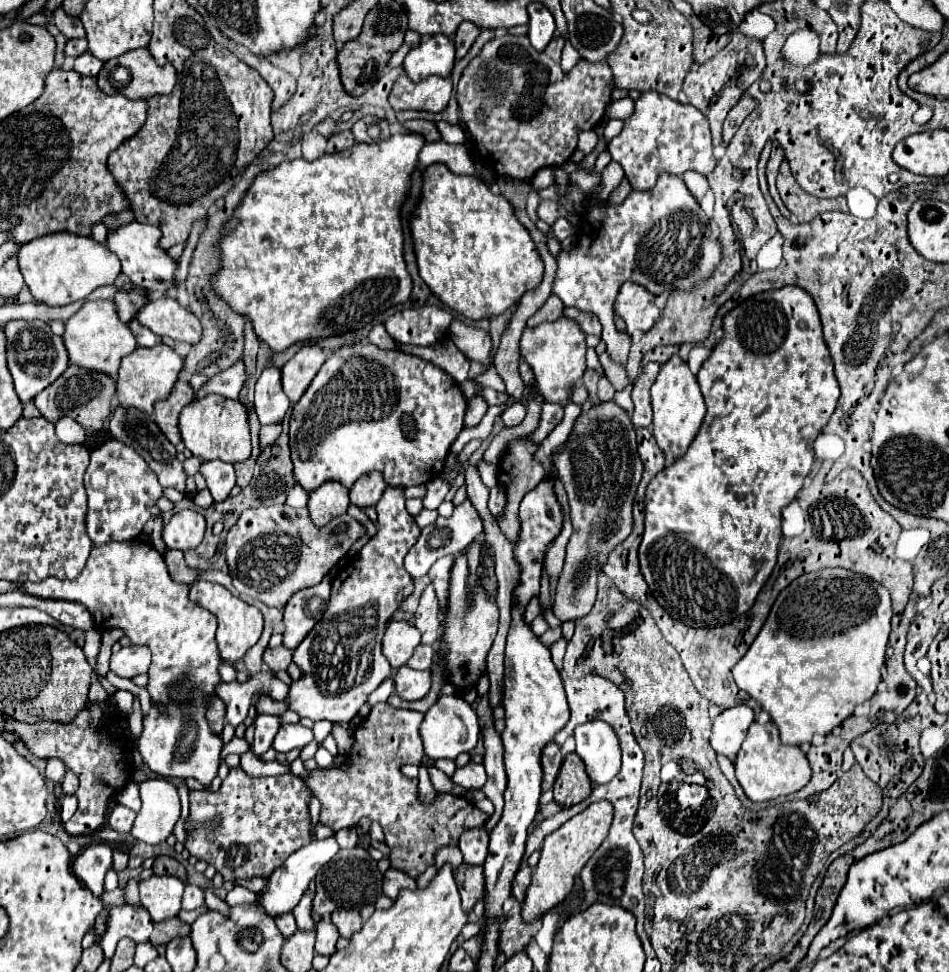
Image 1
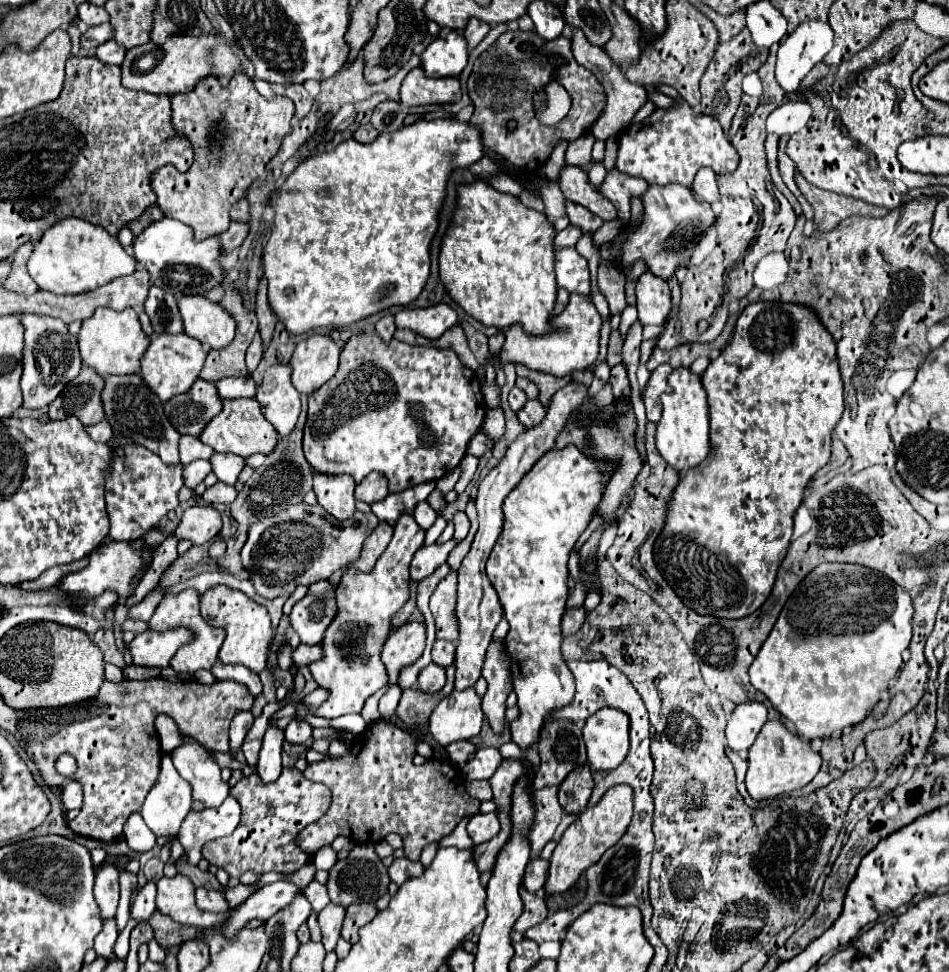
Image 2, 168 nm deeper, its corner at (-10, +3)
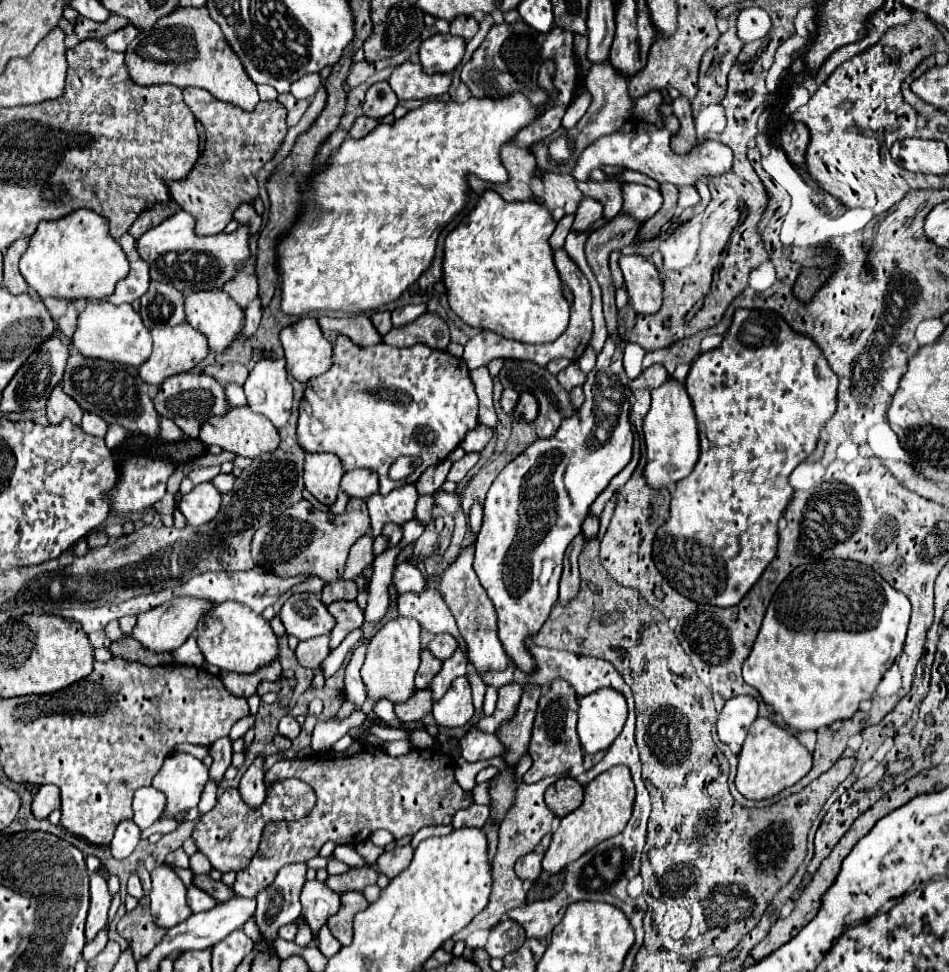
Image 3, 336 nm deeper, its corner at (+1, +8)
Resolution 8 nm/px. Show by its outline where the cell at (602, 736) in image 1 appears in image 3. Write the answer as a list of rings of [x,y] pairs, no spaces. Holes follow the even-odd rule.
[[[600,688],[580,698],[578,738],[586,754],[606,750],[622,732],[628,716],[626,698],[614,688]]]

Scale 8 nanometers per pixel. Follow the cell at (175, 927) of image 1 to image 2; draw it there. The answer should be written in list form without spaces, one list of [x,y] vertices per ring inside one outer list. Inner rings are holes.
[[[155,911],[153,917],[149,919],[149,925],[153,927],[155,931],[155,939],[161,947],[173,947],[173,945],[181,945],[189,939],[195,939],[197,935],[197,929],[191,927],[191,925],[181,925],[181,923],[175,923],[171,917],[165,917],[163,913]]]

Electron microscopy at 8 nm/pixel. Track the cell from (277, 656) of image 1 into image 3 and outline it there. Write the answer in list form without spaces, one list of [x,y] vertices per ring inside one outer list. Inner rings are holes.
[[[318,636],[310,638],[306,642],[300,642],[296,648],[296,658],[304,668],[318,670],[320,662],[330,654],[330,638],[328,636]]]

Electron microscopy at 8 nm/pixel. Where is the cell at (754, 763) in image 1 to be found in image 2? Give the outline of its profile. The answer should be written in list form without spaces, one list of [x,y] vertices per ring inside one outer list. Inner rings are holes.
[[[767,721],[749,749],[747,769],[747,791],[755,801],[771,799],[781,793],[789,793],[805,787],[821,769],[821,755],[815,753],[809,741],[791,733],[781,721]]]

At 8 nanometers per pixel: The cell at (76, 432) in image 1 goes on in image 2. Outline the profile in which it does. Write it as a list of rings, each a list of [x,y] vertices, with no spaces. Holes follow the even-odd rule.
[[[101,421],[101,423],[97,423],[93,427],[85,427],[85,429],[87,429],[89,437],[93,437],[93,441],[101,441],[101,443],[107,443],[111,439],[111,435],[113,435],[107,421]]]

